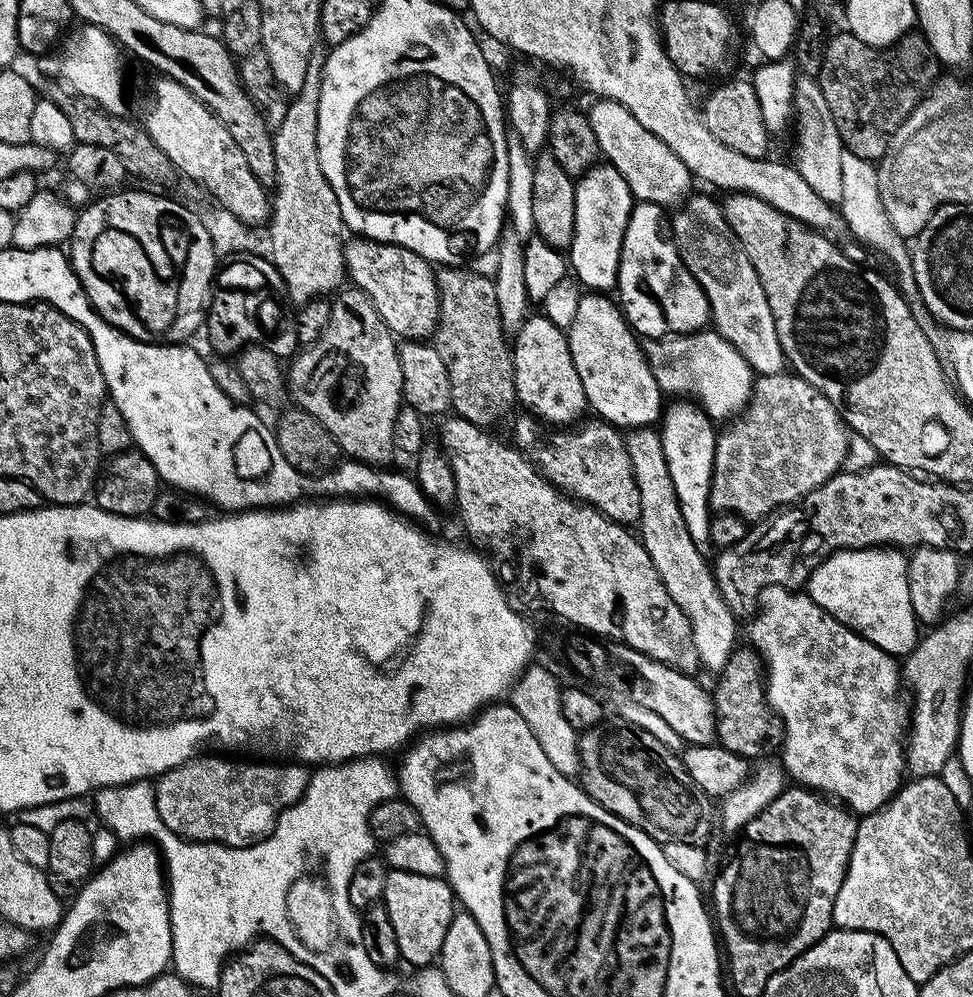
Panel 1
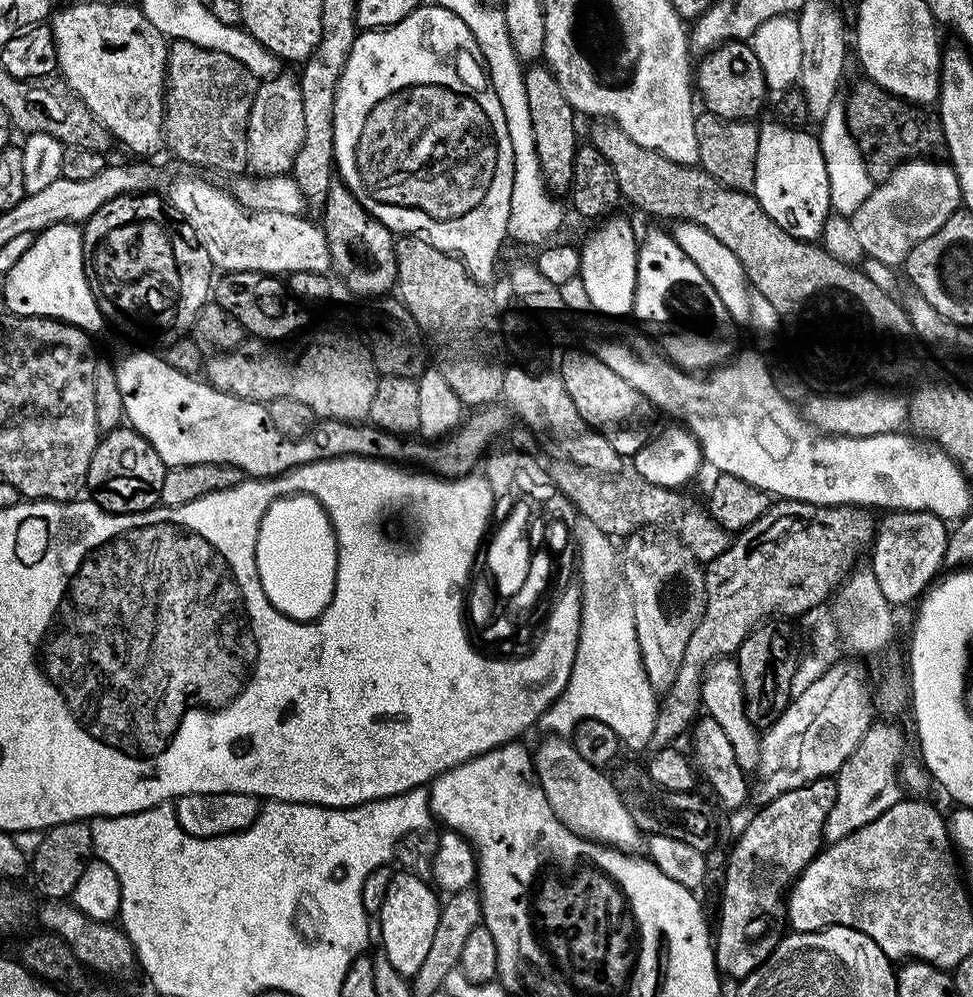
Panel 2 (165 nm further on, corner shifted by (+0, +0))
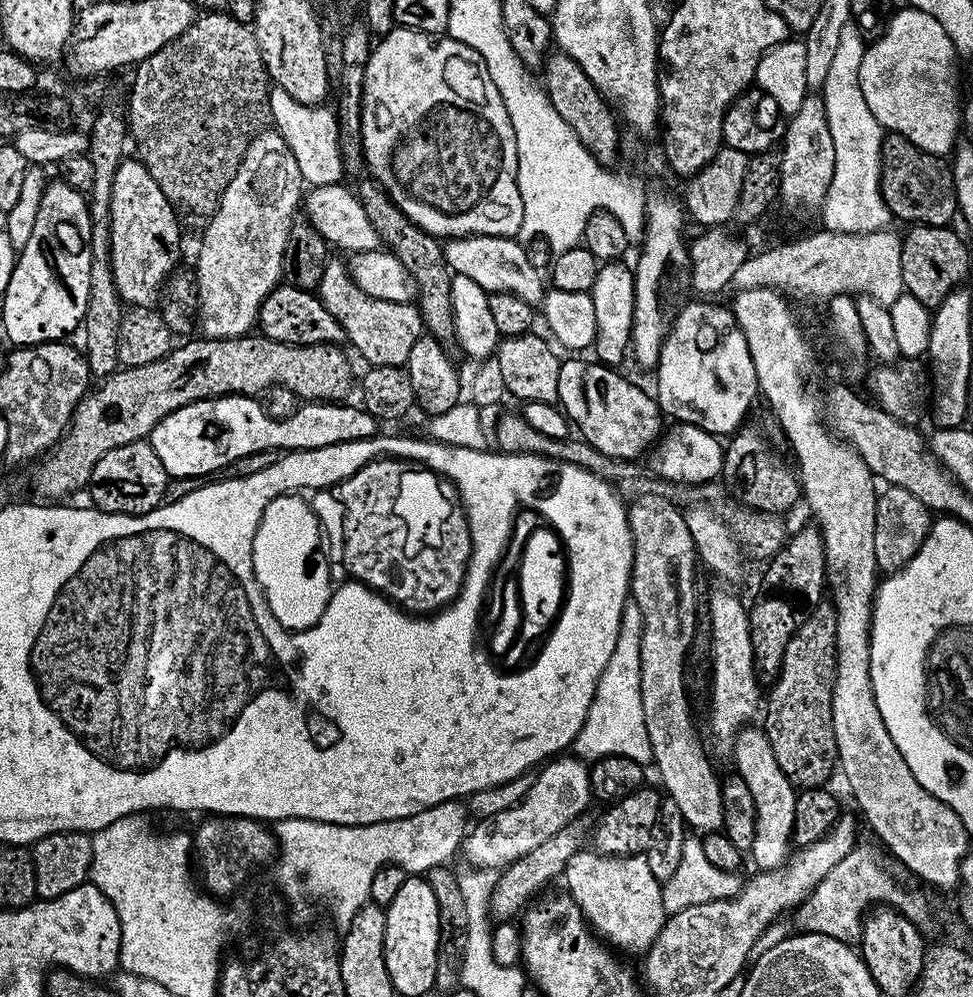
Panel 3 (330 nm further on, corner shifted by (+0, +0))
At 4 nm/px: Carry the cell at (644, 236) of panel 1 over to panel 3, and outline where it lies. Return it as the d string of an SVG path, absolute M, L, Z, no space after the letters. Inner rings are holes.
M696 298L693 304L691 304L691 302L685 303L683 307L677 311L672 321L672 328L668 331L668 336L664 339L664 344L660 348L660 363L657 364L654 369L654 375L656 375L656 392L654 391L654 399L656 403L659 404L661 413L663 413L665 417L673 416L671 418L673 421L698 426L714 437L728 438L745 423L744 415L747 414L748 407L752 404L752 399L757 399L758 385L756 383L756 375L754 374L754 362L750 362L750 346L746 346L746 338L734 318L731 307L724 305L723 308L720 304L707 304L707 302L709 302L707 299Z

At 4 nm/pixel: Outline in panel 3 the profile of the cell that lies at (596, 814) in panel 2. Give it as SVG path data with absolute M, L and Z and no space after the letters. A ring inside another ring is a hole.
M595 850L579 851L570 858L562 880L568 883L567 895L580 907L592 931L613 949L644 954L652 947L662 930L666 913L662 884L650 871L647 855L606 856Z

